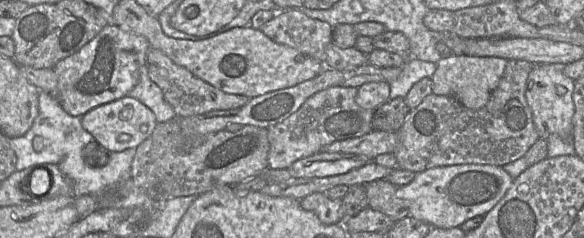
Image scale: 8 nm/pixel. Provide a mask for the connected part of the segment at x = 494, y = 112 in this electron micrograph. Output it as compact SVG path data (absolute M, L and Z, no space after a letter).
M508 60L498 86L491 93L486 105L478 110L463 106L451 96L430 94L411 109L398 133L398 143L393 152L400 169L423 172L441 166L478 164L504 166L524 157L538 140L539 133L533 122L533 115L526 101L526 88L530 72L535 64L525 60Z

